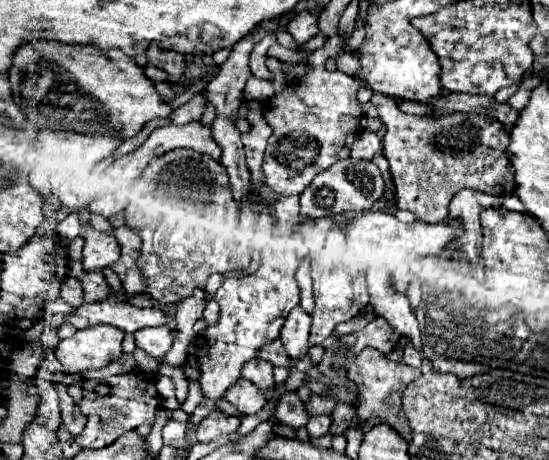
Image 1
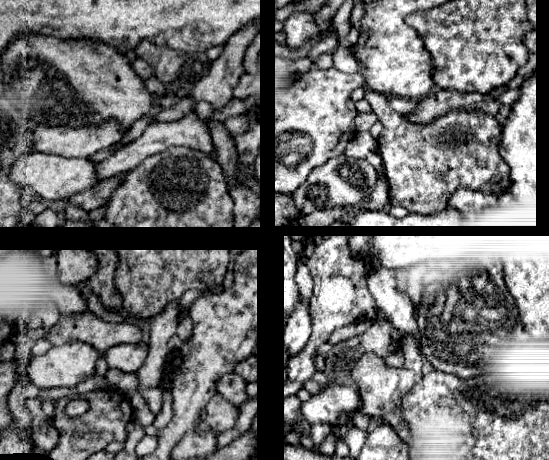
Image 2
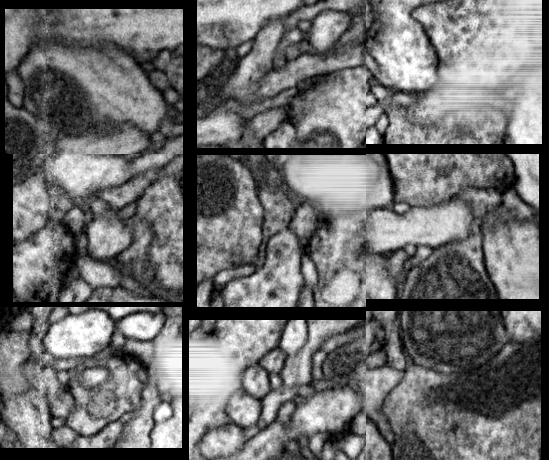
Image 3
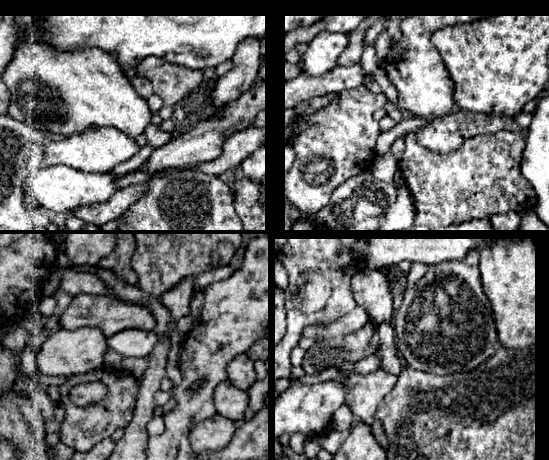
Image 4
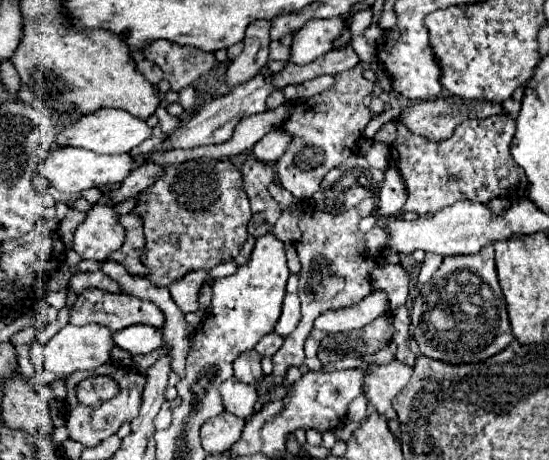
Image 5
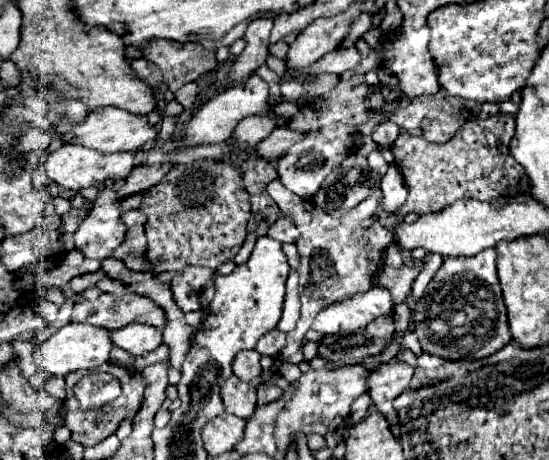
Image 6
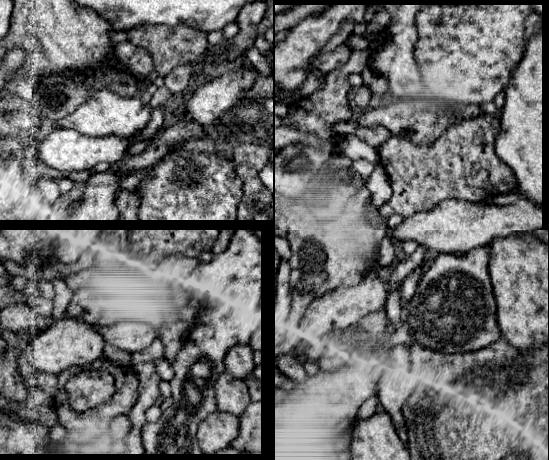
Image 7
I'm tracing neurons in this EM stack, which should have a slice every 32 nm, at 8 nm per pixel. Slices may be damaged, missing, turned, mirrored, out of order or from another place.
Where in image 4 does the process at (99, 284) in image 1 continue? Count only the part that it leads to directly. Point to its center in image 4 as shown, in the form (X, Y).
(76, 284)

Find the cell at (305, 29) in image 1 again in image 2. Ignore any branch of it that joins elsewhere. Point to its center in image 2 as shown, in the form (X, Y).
(299, 29)

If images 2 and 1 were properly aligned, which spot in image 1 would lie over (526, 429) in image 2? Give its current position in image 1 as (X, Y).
(525, 425)

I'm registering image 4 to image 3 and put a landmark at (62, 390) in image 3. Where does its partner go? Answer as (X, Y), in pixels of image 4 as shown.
(56, 407)

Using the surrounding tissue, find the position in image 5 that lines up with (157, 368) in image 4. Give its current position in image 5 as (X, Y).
(164, 364)

